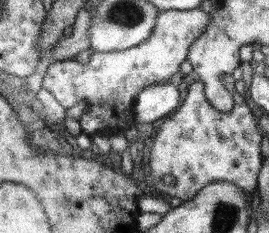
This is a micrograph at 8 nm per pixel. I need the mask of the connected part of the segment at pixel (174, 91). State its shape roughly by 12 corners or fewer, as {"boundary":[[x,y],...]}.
{"boundary":[[145,87],[134,103],[135,123],[153,123],[181,105],[181,90]]}

